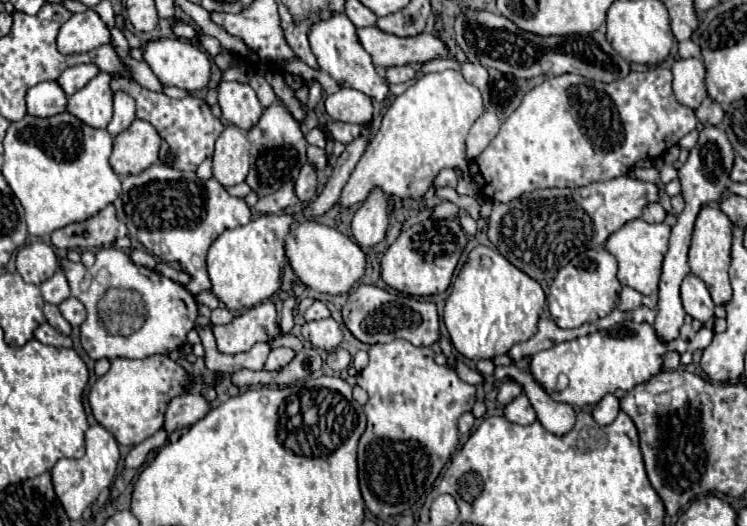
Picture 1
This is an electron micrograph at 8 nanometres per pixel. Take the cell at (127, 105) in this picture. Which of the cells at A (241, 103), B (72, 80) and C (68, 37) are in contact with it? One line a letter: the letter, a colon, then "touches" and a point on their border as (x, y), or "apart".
A: apart
B: apart
C: apart

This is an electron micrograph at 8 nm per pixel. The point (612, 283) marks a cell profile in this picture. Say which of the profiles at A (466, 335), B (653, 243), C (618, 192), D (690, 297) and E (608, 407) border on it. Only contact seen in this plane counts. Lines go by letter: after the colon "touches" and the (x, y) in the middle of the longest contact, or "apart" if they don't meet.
A: touches (545, 299)
B: touches (617, 264)
C: touches (570, 261)
D: apart
E: apart

